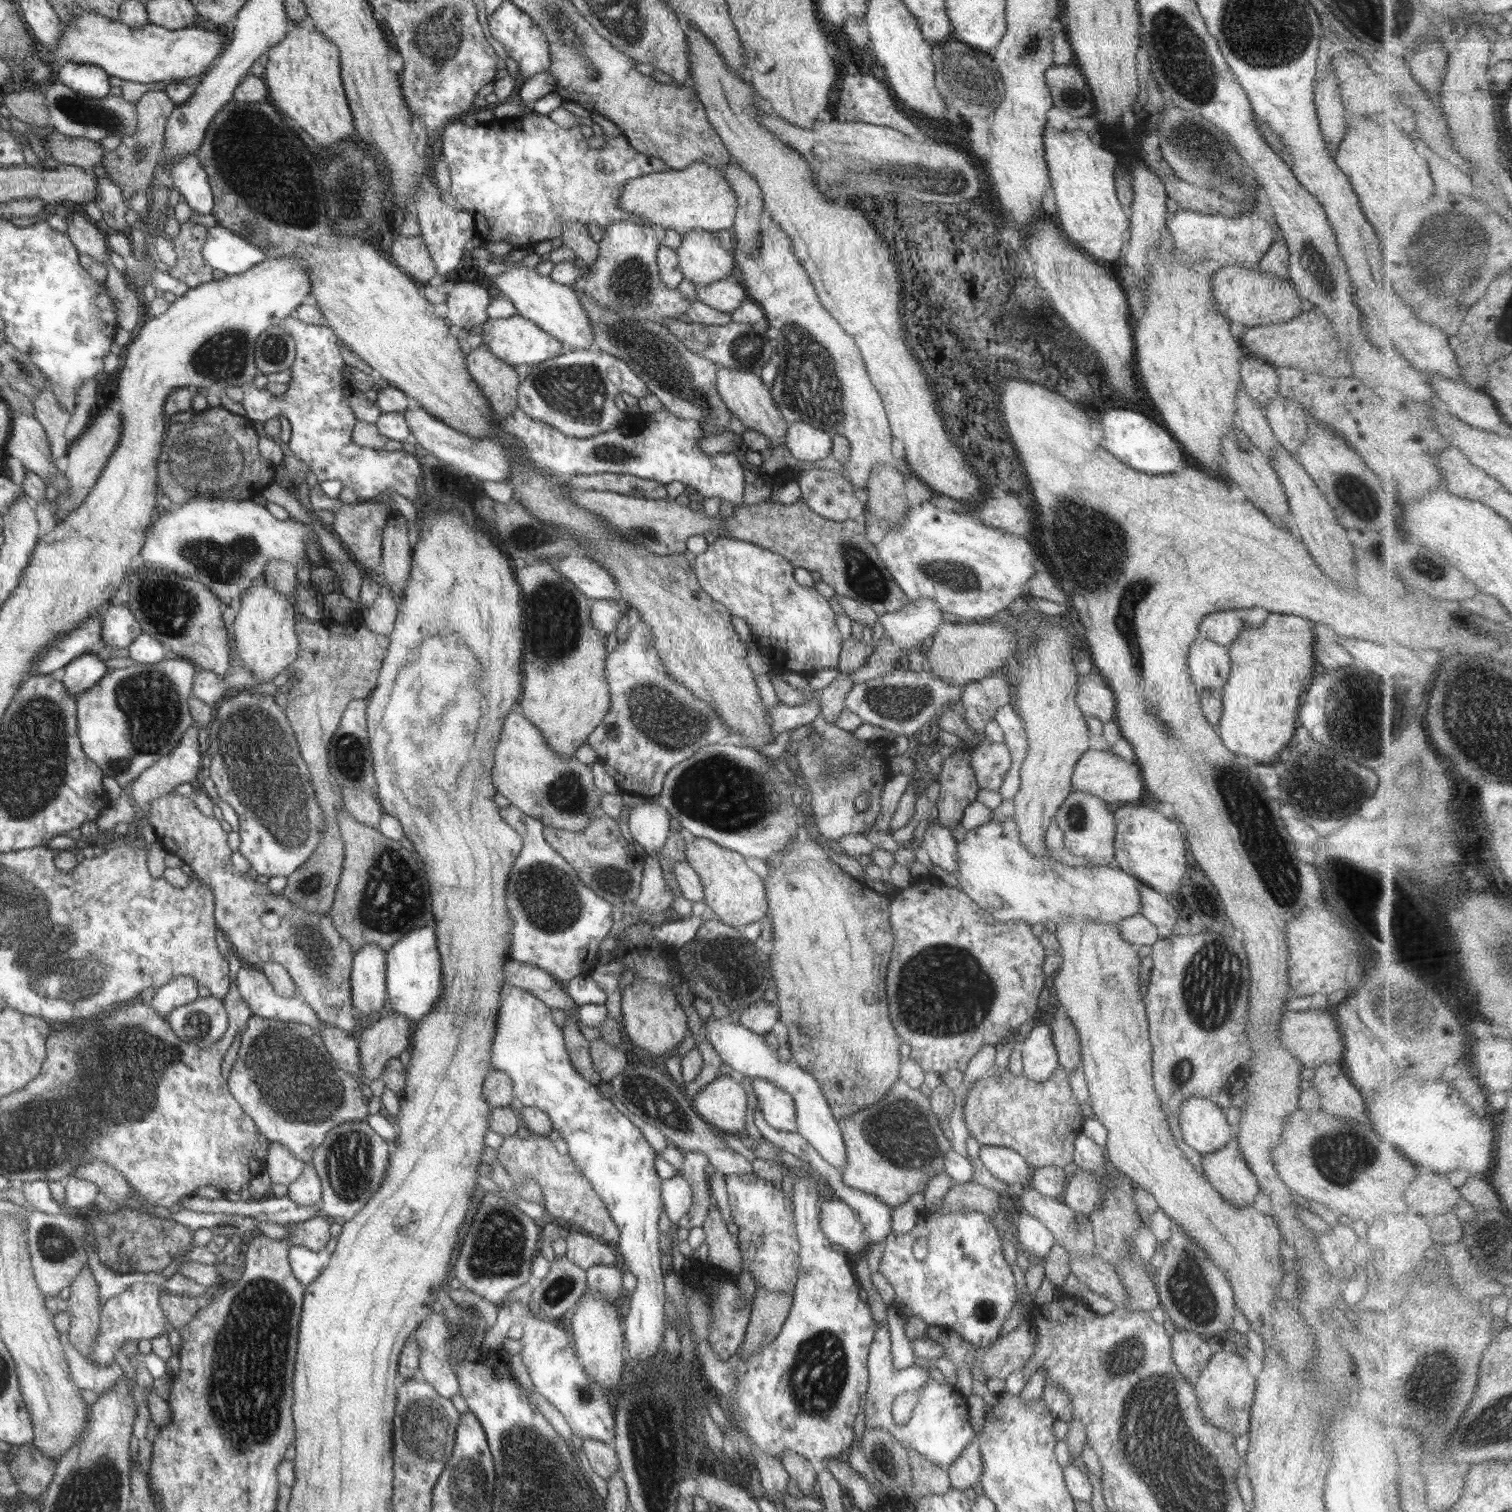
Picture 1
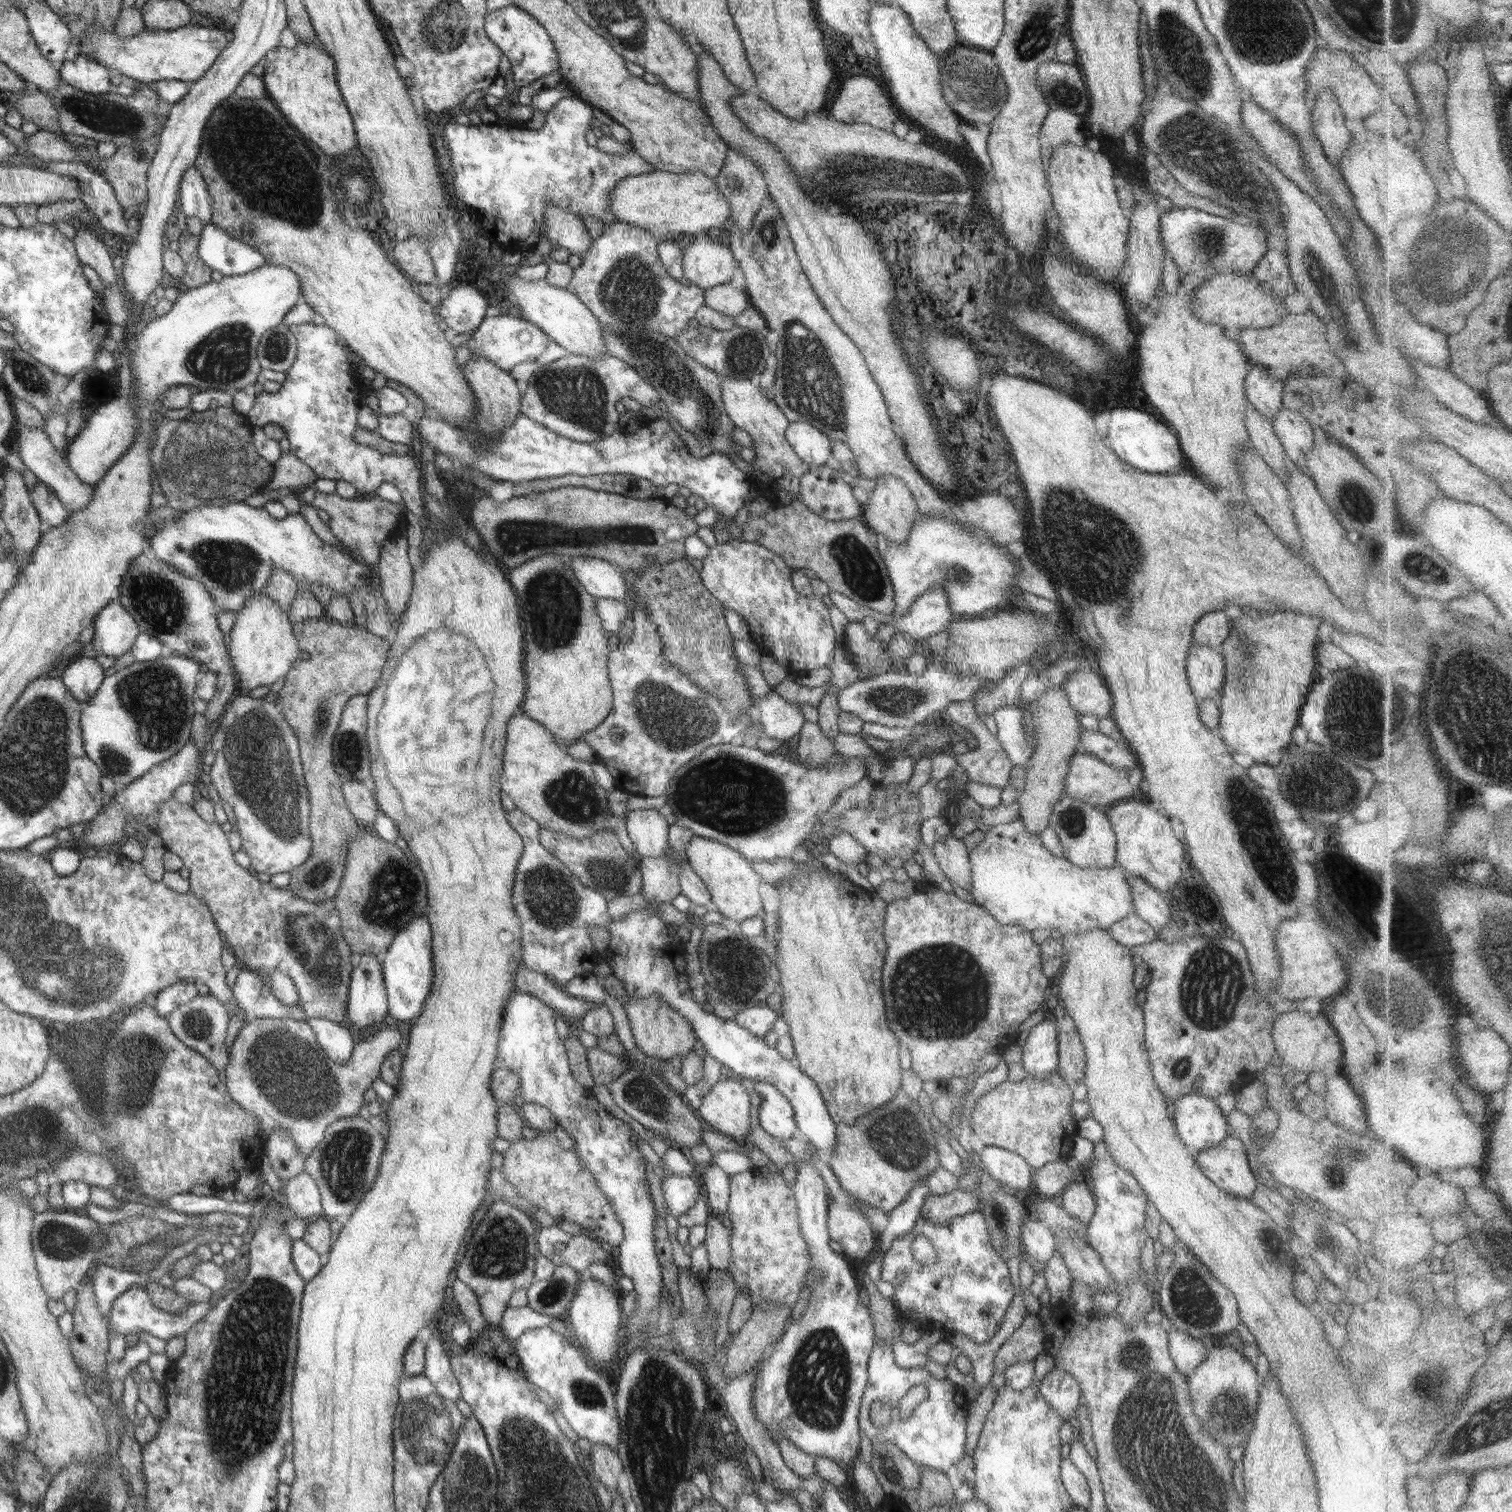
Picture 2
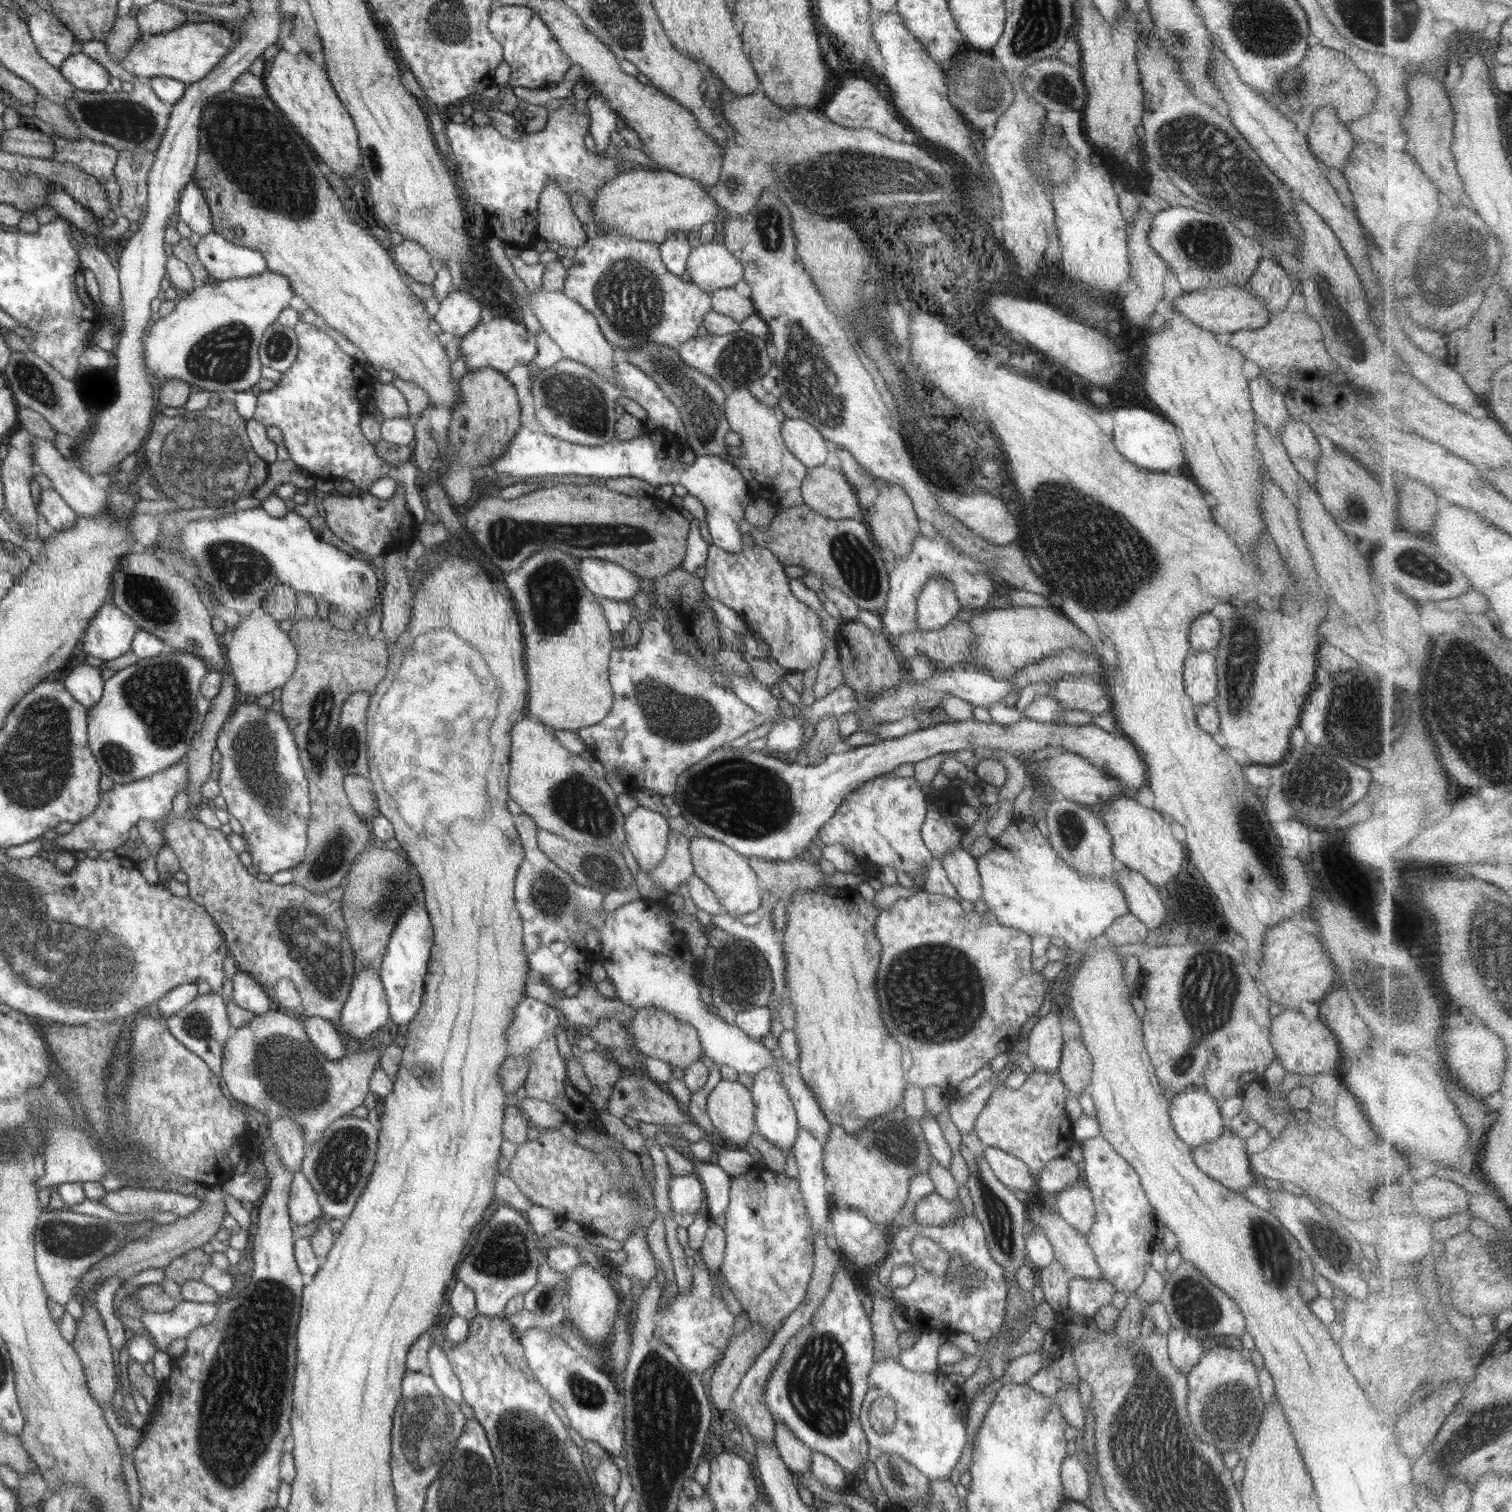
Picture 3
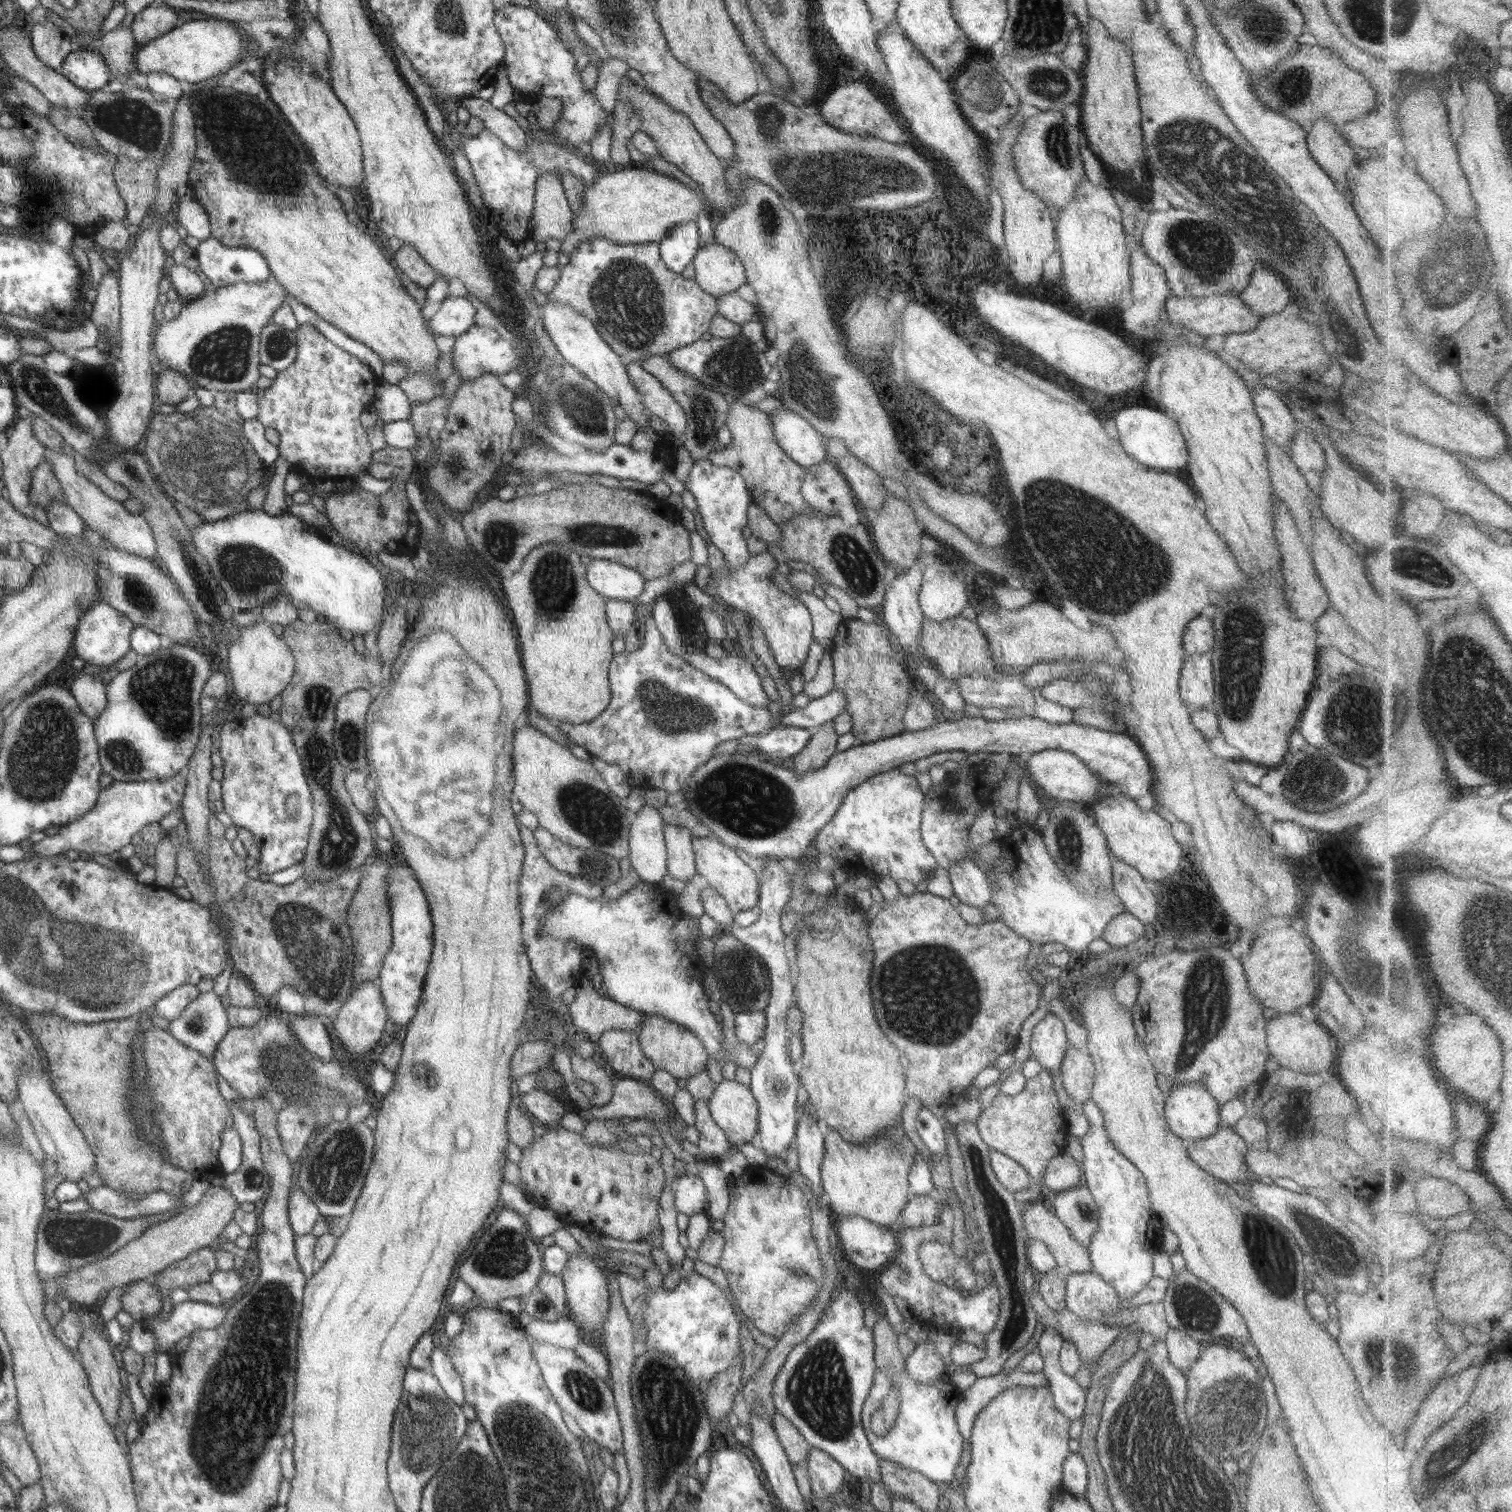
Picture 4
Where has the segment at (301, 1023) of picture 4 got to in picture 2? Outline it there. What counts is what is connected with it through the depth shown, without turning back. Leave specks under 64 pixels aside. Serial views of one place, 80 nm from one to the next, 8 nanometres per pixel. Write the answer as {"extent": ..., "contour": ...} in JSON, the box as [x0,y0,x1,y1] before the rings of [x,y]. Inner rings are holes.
{"extent":[307,1017,355,1063],"contour":[[[320,1017],[308,1019],[307,1022],[328,1058],[337,1063],[345,1063],[350,1058],[355,1044],[348,1028]]]}

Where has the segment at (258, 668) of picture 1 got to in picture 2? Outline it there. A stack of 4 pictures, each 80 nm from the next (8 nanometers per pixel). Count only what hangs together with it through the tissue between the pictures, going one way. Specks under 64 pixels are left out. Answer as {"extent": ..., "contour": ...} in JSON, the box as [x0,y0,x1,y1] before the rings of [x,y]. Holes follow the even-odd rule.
{"extent":[228,592,299,693],"contour":[[[265,592],[255,594],[239,611],[231,629],[228,653],[235,669],[239,692],[248,693],[258,686],[271,686],[288,676],[299,658],[299,639],[288,621],[288,612],[280,608]]]}

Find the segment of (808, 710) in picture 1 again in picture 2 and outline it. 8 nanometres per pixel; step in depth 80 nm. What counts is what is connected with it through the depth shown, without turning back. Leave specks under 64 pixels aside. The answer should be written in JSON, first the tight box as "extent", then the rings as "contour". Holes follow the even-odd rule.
{"extent":[753,690,806,750],"contour":[[[775,690],[762,696],[753,695],[753,698],[759,701],[757,708],[763,724],[763,736],[783,740],[785,750],[788,741],[799,734],[806,721],[800,708],[781,699]]]}

